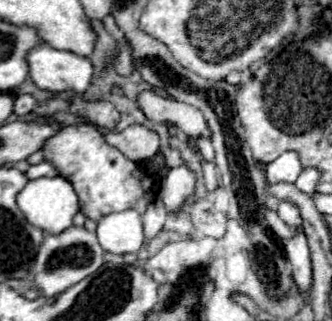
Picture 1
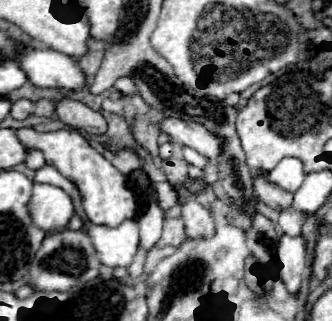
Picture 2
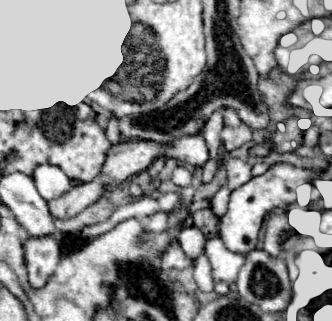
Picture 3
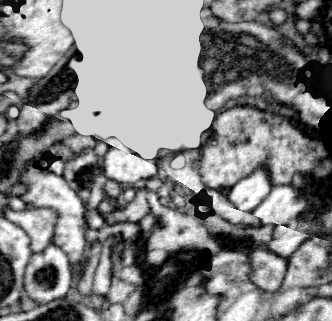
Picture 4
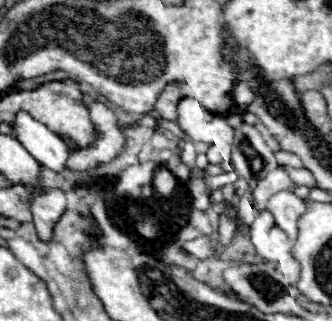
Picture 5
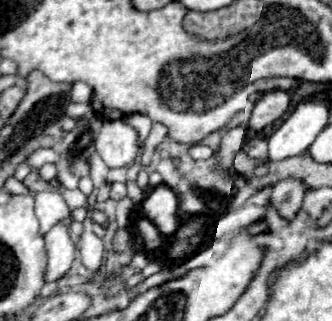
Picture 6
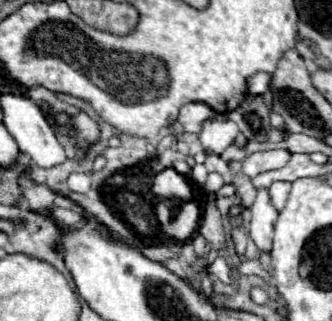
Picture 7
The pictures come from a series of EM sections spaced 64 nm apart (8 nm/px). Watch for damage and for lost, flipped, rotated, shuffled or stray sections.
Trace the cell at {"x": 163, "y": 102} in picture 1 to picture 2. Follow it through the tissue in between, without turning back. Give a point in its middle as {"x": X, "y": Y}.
{"x": 185, "y": 133}

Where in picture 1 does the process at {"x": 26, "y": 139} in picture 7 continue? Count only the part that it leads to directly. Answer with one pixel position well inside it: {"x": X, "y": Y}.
{"x": 287, "y": 169}

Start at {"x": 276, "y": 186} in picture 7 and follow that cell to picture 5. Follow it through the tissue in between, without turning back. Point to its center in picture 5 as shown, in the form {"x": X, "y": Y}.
{"x": 287, "y": 209}

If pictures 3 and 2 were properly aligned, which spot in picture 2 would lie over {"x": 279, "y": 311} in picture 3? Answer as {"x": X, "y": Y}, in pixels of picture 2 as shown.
{"x": 45, "y": 281}

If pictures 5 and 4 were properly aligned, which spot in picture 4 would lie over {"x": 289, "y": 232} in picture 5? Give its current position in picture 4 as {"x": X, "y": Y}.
{"x": 41, "y": 244}

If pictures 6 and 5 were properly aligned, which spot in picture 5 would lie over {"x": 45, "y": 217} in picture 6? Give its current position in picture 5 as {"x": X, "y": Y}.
{"x": 287, "y": 215}

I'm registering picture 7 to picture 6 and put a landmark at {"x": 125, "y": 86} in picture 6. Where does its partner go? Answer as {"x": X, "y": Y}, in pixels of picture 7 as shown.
{"x": 206, "y": 75}

